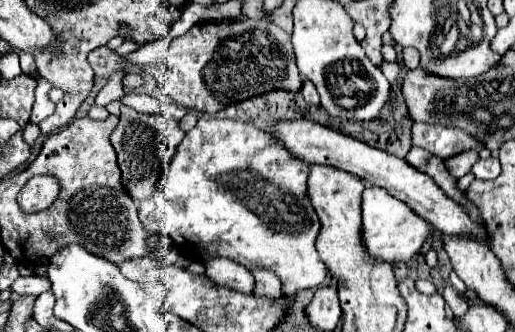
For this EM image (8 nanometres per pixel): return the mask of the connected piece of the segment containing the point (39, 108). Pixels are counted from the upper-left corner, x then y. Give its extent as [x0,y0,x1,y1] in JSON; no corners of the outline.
[30,77,56,125]

